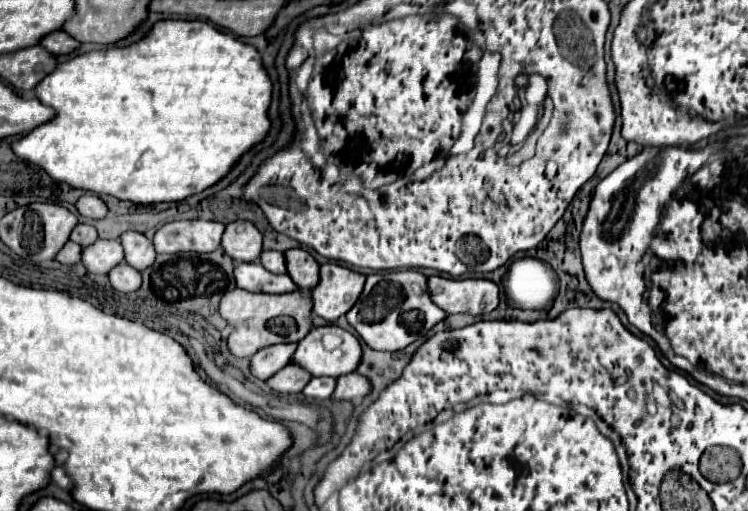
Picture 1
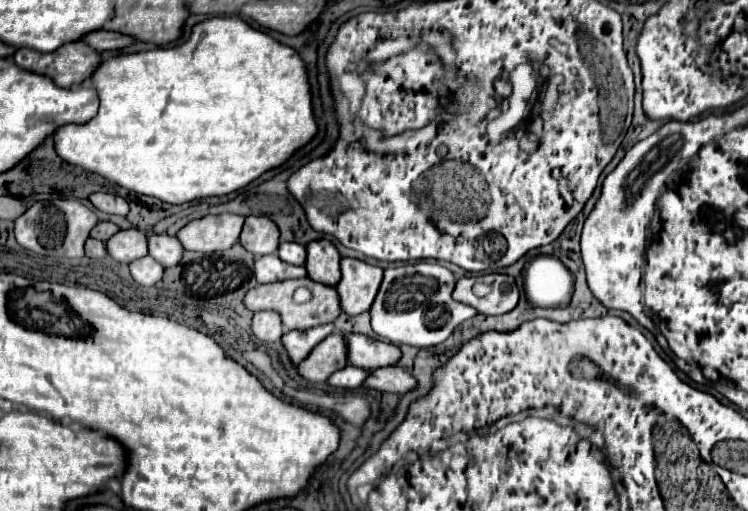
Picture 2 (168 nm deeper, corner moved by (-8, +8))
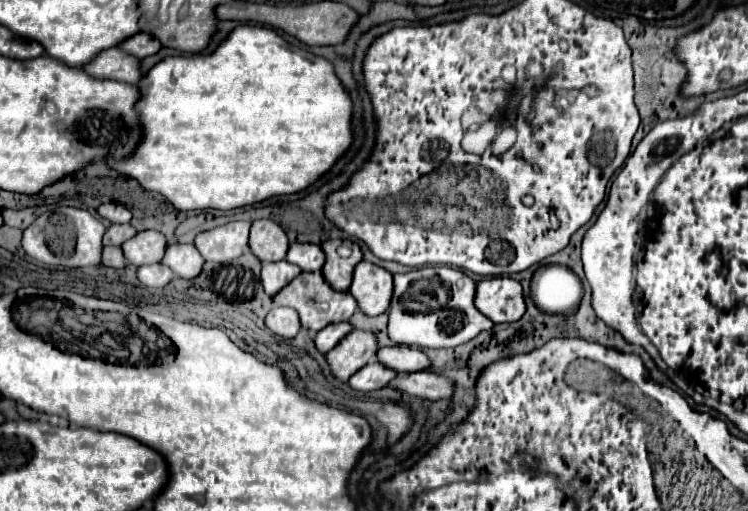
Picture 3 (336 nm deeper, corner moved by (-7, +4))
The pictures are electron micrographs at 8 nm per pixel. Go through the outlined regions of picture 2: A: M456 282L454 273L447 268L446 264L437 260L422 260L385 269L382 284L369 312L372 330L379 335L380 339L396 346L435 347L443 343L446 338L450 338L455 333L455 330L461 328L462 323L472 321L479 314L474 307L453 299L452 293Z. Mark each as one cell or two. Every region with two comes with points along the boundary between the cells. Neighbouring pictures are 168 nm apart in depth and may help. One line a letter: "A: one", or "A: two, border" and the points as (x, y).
A: one

